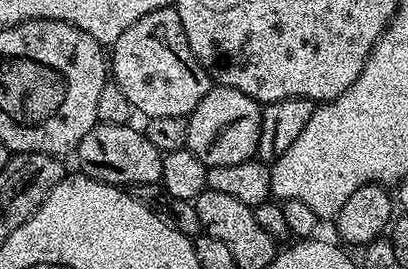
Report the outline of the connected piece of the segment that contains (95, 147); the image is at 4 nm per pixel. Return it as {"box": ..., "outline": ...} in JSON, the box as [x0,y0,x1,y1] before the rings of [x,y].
{"box":[75,121,163,189],"outline":[[[98,121],[97,124],[83,136],[83,141],[79,141],[75,152],[75,159],[81,162],[80,174],[89,175],[95,181],[112,183],[114,187],[122,189],[135,189],[144,183],[160,183],[163,173],[163,153],[147,141],[144,130],[136,126],[127,125],[107,125]]]}

